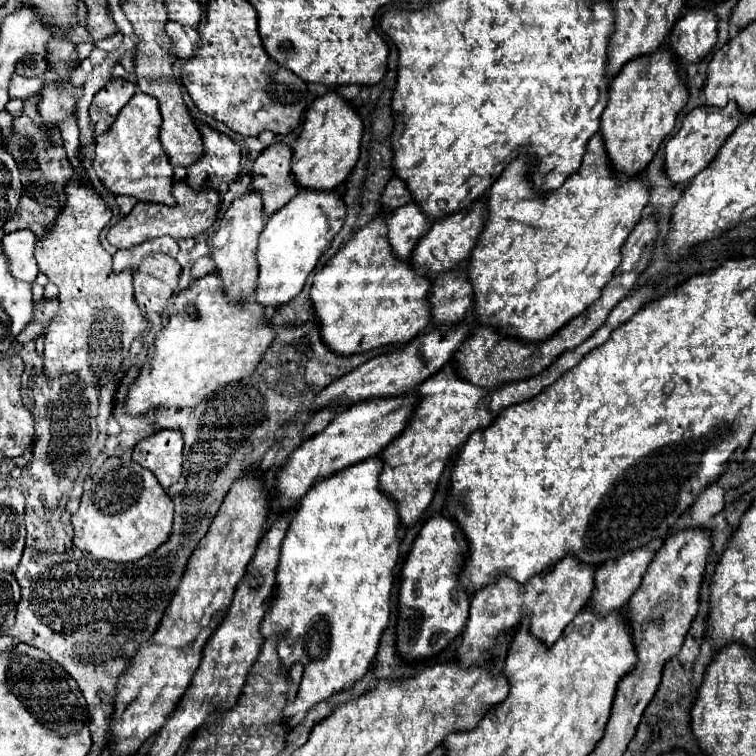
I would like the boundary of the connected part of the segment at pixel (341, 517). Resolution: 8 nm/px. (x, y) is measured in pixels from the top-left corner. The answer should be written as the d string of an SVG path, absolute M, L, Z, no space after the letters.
M368 457L314 483L302 497L300 509L294 511L290 529L282 543L276 575L276 599L260 629L264 637L272 633L286 633L286 639L278 645L278 655L284 667L292 667L294 663L304 665L298 697L284 709L292 727L298 725L308 709L318 701L336 691L348 689L368 671L378 653L380 637L388 627L390 593L394 587L394 567L400 555L402 525L398 517L398 503L380 489L382 465L384 461L380 457Z

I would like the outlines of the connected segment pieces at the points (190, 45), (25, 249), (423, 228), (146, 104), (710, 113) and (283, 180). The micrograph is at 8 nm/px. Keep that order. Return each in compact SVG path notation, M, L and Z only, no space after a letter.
M168 23L166 33L172 39L172 53L178 59L190 59L198 53L200 47L200 35L194 27L184 27L180 23Z
M20 229L10 235L4 235L2 245L12 263L12 275L20 281L34 283L38 275L38 265L34 259L34 247L38 237L30 229Z
M408 203L400 209L394 209L388 233L392 241L392 249L400 253L400 257L410 257L418 241L422 239L424 233L432 227L432 221L428 215L420 209L420 203Z
M136 93L118 113L116 121L112 123L112 127L104 133L96 137L96 155L94 155L94 171L96 177L106 185L108 191L112 191L114 195L130 195L138 201L146 201L146 203L162 203L172 207L174 199L170 195L172 191L172 167L168 165L168 157L164 157L164 149L160 149L160 139L158 139L158 131L160 131L160 109L158 109L158 101L154 97L148 97L146 93Z
M728 101L726 107L700 105L700 107L694 107L690 113L686 113L682 119L680 131L676 135L672 135L664 147L666 173L668 173L670 181L688 183L688 179L692 179L702 169L706 169L710 165L710 161L716 157L718 149L724 145L724 141L742 123L742 119L744 119L742 111L740 111L738 103L734 103L734 101Z
M284 141L266 147L264 153L254 161L254 187L262 193L264 209L268 215L284 207L298 191L298 183L290 165L292 147Z

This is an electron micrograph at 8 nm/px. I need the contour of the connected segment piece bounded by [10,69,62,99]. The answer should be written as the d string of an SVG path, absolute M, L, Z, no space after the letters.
M47 69L40 77L26 78L20 75L12 75L12 79L10 79L10 97L12 99L14 97L26 99L26 97L34 95L36 89L41 89L46 83L56 81L56 79L62 79L62 77L58 77L50 69Z

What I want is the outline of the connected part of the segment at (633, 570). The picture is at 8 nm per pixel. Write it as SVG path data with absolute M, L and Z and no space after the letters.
M644 545L602 563L594 577L596 587L592 591L590 605L600 615L624 607L632 593L638 589L642 575L646 573L652 559L654 551Z

